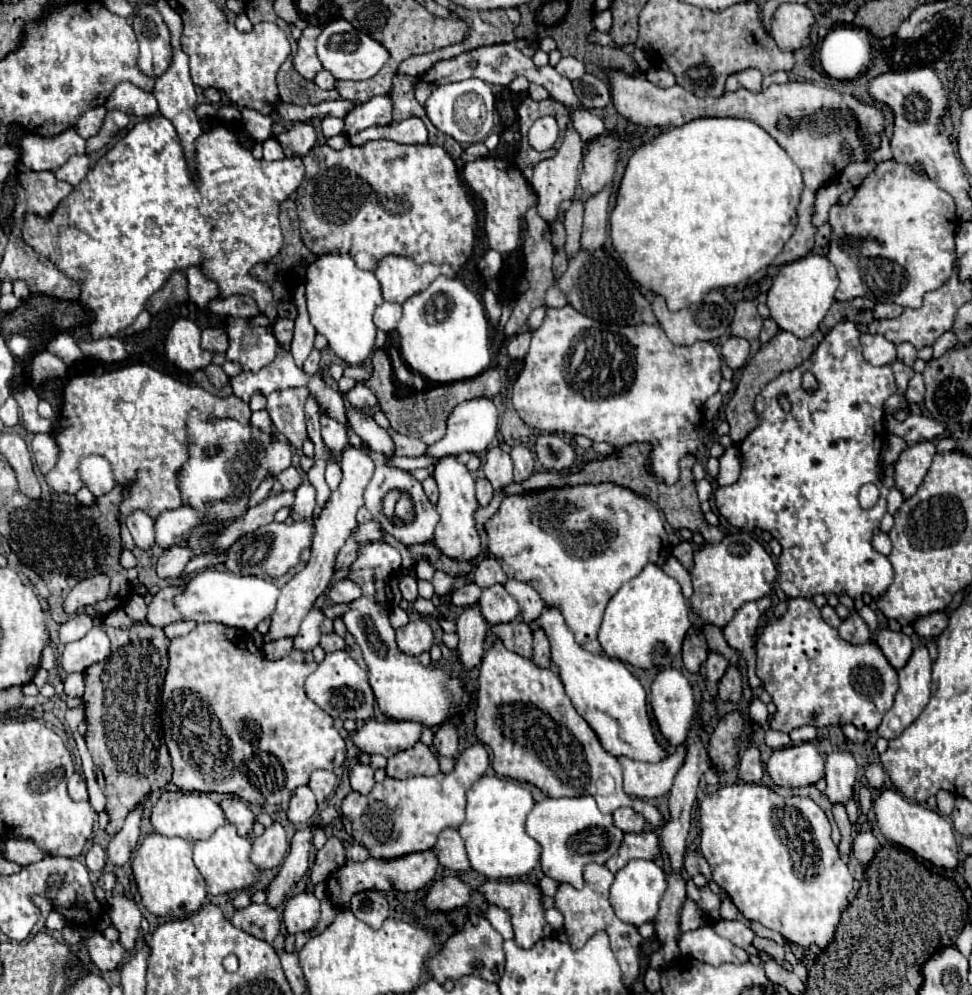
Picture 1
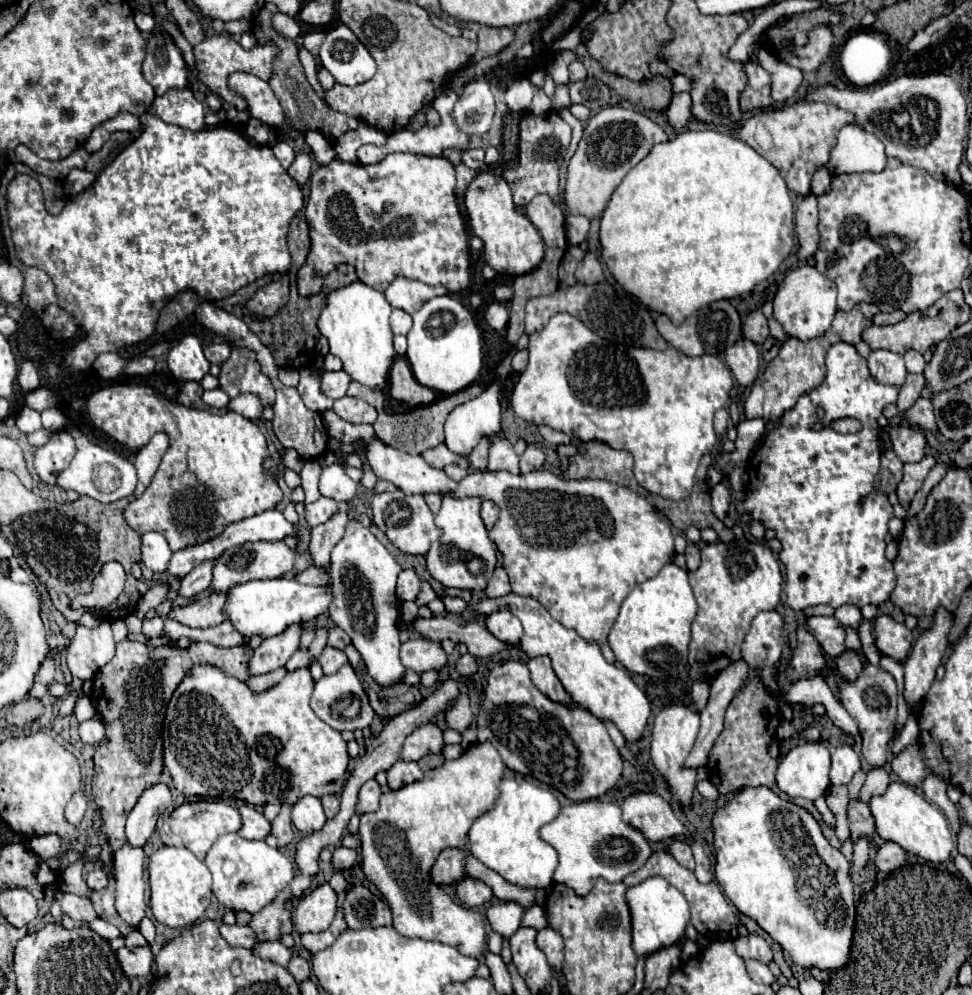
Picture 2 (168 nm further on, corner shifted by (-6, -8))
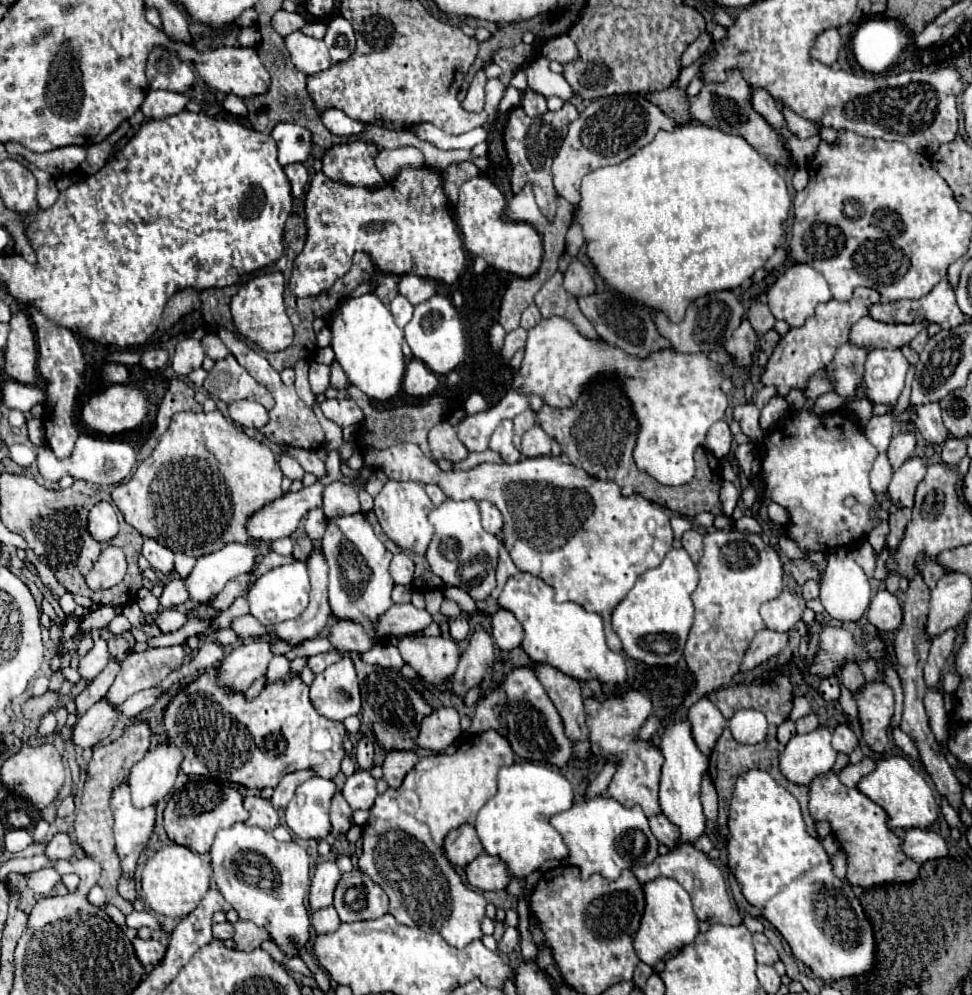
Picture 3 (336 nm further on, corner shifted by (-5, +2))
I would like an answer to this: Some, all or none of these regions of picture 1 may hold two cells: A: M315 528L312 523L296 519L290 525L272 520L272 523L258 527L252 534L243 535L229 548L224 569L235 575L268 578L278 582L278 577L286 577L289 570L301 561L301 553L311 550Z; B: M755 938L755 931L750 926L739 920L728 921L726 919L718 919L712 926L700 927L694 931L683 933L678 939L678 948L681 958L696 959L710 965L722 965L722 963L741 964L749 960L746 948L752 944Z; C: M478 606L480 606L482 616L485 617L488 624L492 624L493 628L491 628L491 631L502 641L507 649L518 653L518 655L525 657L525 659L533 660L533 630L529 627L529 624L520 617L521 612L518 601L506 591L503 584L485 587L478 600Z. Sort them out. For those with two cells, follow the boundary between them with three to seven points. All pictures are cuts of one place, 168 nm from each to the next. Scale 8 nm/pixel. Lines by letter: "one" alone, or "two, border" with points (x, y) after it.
A: one
B: two, border (711, 926), (718, 935), (744, 950)
C: two, border (519, 616), (516, 620), (492, 625)

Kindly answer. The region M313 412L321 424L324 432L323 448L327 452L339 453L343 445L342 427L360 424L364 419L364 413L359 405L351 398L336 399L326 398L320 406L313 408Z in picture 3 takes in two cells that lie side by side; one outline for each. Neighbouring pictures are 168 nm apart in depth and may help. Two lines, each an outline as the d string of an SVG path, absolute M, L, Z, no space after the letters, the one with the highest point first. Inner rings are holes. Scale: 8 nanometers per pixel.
M326 398L320 403L320 411L327 419L341 428L348 427L348 425L359 425L364 419L363 411L351 398Z
M319 405L313 408L313 412L315 412L315 415L319 420L319 424L321 424L321 428L323 428L324 440L322 447L327 450L327 452L333 451L338 454L339 448L344 442L342 437L342 428L327 419L327 417L323 415L323 412L320 411Z

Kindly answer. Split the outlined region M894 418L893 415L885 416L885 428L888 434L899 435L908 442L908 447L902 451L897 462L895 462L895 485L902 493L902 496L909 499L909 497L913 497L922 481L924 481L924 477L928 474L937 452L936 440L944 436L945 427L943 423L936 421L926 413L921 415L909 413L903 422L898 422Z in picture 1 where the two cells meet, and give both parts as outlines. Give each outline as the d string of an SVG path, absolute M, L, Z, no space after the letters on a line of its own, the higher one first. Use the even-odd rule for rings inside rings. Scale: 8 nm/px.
M909 413L903 422L898 422L894 418L893 415L885 416L885 428L888 434L903 437L909 445L913 445L913 443L918 443L919 441L936 442L945 433L943 423L936 421L926 413L921 415Z
M919 441L902 451L895 462L895 485L905 499L913 497L930 470L937 452L936 442Z

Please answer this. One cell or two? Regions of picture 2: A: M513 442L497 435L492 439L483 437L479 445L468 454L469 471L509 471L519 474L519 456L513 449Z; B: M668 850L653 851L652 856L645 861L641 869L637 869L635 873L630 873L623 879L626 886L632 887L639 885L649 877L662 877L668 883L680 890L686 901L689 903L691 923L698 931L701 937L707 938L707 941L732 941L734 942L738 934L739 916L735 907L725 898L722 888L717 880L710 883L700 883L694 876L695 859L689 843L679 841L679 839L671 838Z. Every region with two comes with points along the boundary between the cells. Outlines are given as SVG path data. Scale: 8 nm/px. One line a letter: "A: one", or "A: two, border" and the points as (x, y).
A: two, border (490, 439), (488, 442), (487, 469)
B: two, border (666, 852), (669, 852), (686, 868), (692, 870)

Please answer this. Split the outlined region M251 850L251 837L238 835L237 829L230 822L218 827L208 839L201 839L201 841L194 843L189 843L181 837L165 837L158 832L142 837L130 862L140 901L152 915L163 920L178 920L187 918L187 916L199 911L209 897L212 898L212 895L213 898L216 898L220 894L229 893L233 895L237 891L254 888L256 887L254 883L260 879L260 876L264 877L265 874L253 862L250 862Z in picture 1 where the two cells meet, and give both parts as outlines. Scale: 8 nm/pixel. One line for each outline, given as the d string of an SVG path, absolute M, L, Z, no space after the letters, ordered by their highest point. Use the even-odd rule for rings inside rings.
M230 822L218 827L208 839L193 843L193 860L202 874L208 897L212 898L213 895L213 898L216 898L225 893L233 895L237 891L256 887L254 883L265 874L250 862L251 850L251 837L238 835L237 829Z
M158 832L142 837L130 864L142 905L163 920L187 918L209 899L202 874L193 860L193 843L181 837L165 837Z

